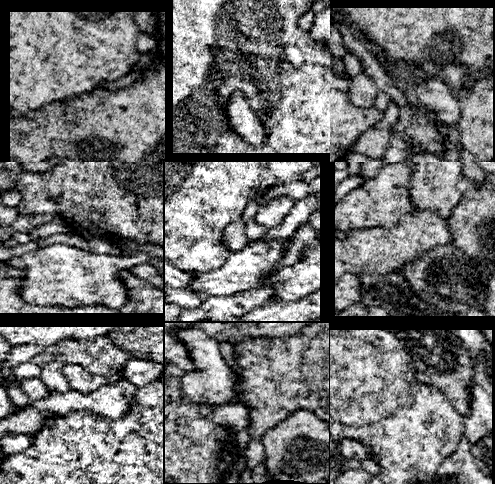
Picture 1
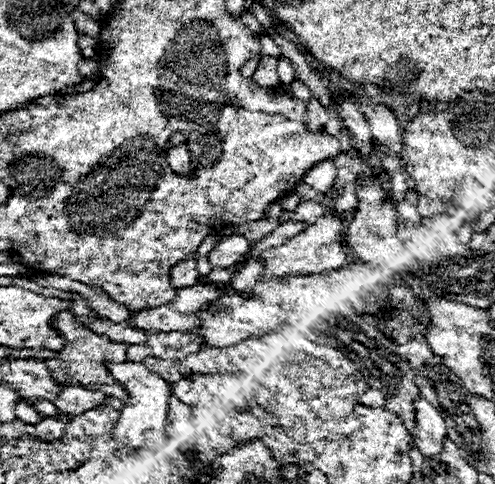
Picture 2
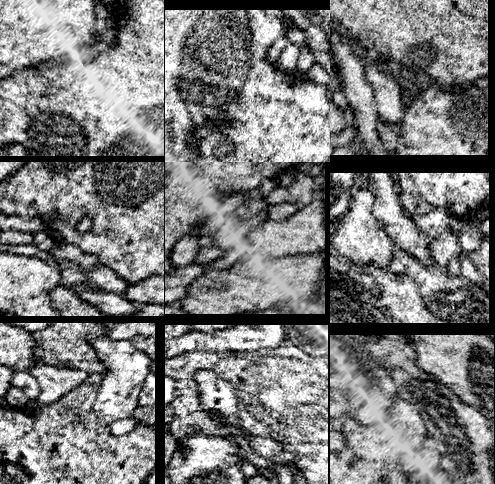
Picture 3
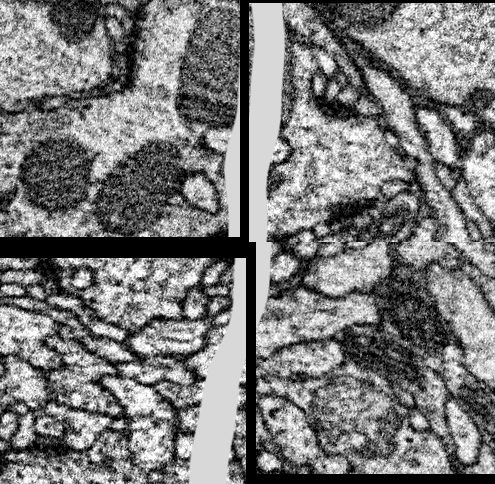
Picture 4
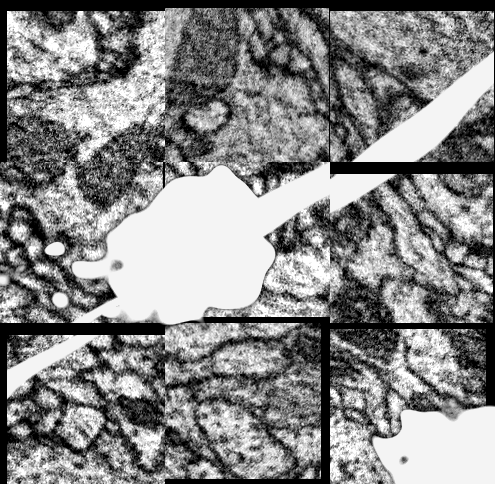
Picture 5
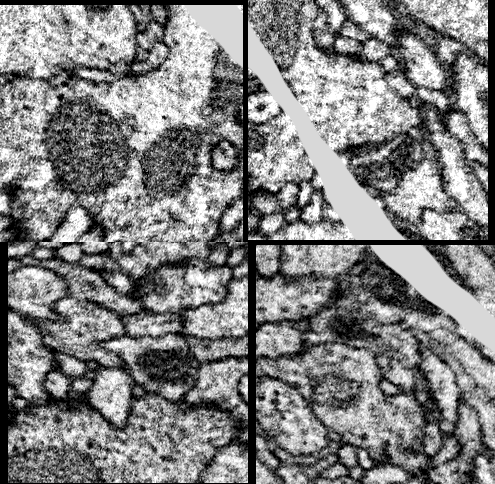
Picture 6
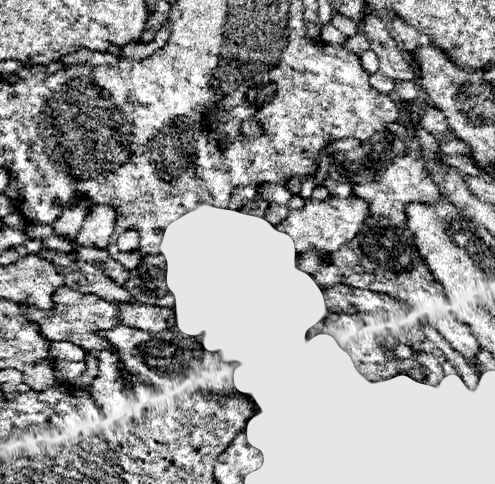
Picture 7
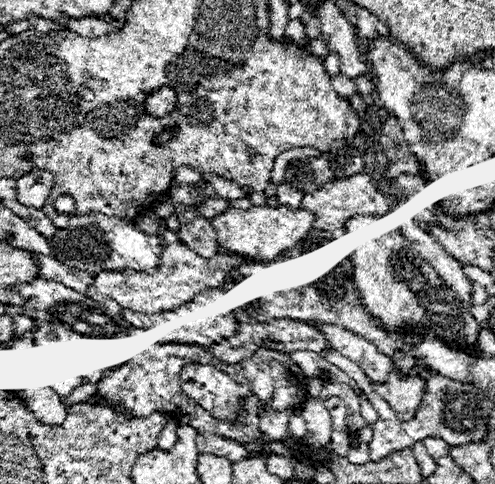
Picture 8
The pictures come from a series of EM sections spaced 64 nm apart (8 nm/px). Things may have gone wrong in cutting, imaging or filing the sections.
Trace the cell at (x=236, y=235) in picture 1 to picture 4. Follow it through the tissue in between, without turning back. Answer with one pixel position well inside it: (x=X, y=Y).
(x=195, y=307)

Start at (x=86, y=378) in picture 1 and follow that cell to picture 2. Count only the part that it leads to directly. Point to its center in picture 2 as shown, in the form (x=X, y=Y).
(x=25, y=413)

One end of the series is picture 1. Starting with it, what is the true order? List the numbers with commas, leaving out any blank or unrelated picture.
1, 2, 3, 4, 5, 6, 7, 8

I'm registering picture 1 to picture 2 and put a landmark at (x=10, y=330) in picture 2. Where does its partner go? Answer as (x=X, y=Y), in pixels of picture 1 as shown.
(x=64, y=290)

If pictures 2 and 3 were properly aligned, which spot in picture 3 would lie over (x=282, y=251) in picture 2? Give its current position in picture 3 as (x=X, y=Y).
(x=275, y=228)

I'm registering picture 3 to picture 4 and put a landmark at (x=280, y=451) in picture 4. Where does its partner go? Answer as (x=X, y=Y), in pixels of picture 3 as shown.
(x=205, y=418)

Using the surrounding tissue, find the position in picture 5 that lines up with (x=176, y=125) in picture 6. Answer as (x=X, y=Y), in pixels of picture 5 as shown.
(x=133, y=128)

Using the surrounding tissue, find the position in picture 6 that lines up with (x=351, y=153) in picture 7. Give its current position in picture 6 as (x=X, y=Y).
(x=369, y=156)

